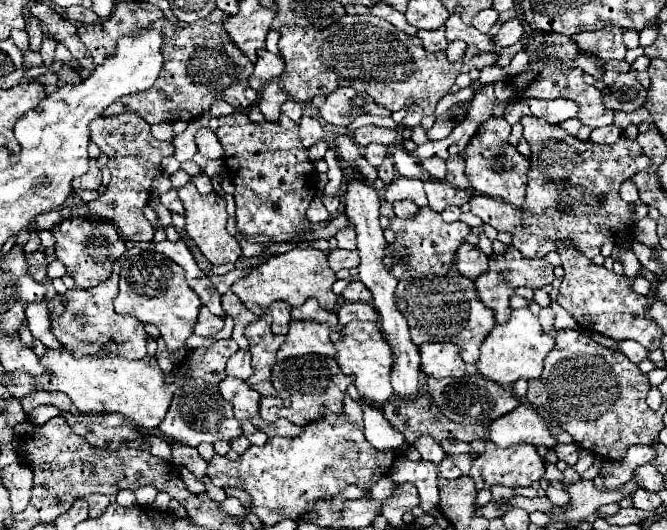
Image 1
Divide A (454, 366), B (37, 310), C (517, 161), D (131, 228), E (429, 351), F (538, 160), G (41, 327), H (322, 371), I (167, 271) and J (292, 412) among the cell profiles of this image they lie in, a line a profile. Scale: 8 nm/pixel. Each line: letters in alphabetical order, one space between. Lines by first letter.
A E
B G
C
D
F
H J
I

